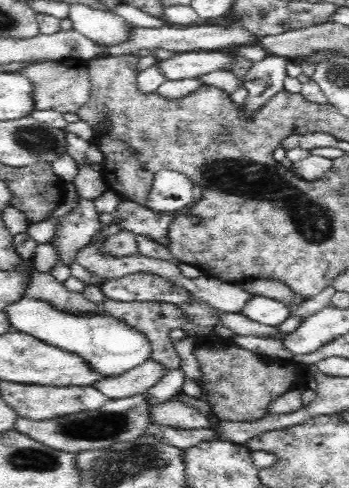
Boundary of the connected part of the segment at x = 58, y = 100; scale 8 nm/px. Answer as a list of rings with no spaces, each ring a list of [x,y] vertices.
[[[61,59],[33,63],[21,68],[19,74],[23,74],[36,87],[34,110],[55,110],[61,114],[77,113],[91,97],[92,85],[87,63],[88,61],[81,59]]]

